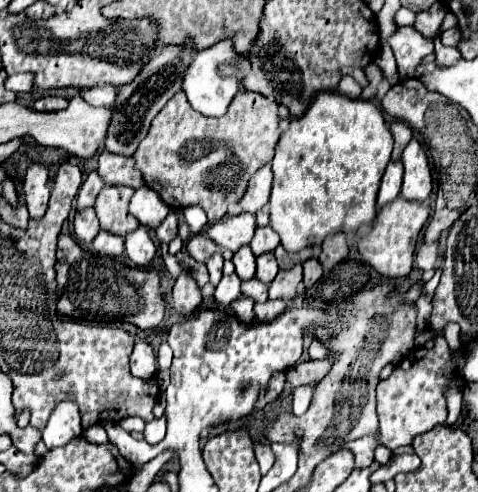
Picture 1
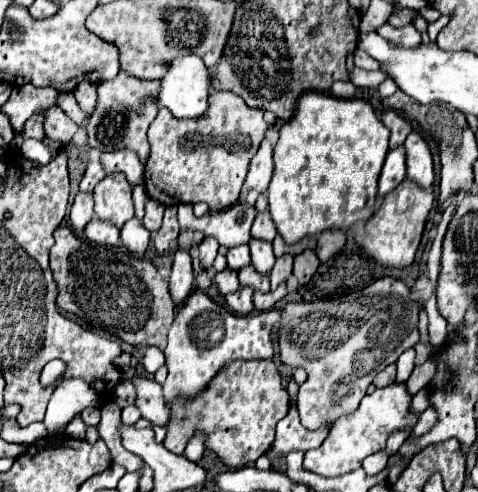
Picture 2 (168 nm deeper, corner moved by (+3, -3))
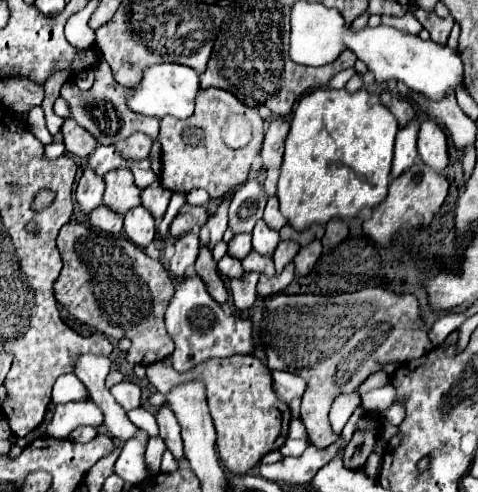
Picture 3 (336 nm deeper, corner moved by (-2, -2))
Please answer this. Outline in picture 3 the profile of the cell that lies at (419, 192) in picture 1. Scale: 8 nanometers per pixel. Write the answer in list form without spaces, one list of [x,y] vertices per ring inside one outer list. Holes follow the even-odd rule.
[[[424,121],[418,133],[420,159],[434,171],[442,171],[448,165],[448,145],[444,131],[434,121]]]

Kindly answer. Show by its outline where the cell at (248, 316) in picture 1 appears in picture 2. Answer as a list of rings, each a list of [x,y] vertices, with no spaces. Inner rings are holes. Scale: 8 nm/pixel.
[[[241,286],[237,292],[227,294],[225,300],[227,300],[227,306],[237,314],[251,314],[255,310],[253,308],[253,288],[249,286]]]

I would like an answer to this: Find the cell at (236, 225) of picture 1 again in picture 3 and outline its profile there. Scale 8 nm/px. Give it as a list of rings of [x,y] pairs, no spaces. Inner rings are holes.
[[[248,179],[244,185],[240,185],[228,207],[228,217],[230,217],[228,227],[232,229],[232,233],[234,235],[252,233],[256,221],[262,219],[264,205],[266,205],[266,195],[256,181]]]

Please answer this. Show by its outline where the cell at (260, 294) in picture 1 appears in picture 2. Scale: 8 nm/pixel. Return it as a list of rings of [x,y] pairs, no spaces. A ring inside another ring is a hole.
[[[253,264],[239,270],[239,282],[241,282],[241,286],[251,286],[255,290],[269,292],[269,276],[259,274]]]

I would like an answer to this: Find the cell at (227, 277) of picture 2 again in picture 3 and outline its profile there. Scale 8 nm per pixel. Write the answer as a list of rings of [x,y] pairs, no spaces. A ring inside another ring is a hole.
[[[224,255],[220,261],[218,261],[218,269],[222,275],[226,275],[228,279],[238,279],[244,275],[244,269],[242,269],[242,263],[230,255]]]

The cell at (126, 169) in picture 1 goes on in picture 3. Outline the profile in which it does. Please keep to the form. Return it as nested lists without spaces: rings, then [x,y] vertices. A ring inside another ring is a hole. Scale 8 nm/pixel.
[[[136,133],[136,135],[126,139],[126,145],[120,149],[120,155],[124,157],[124,161],[146,159],[150,153],[150,145],[152,145],[152,139],[148,135]]]

